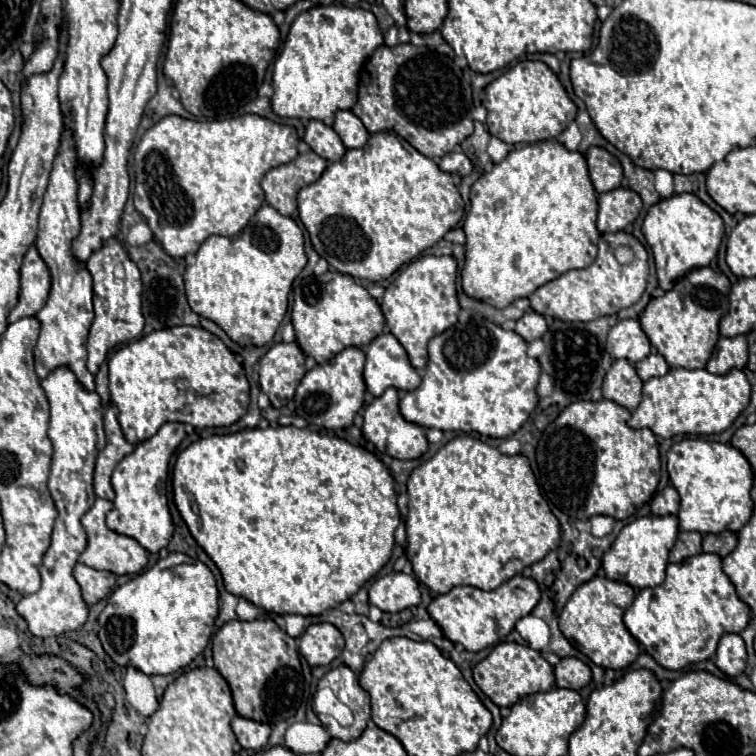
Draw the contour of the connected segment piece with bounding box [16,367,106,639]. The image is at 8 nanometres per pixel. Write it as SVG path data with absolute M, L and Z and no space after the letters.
M70 367L54 369L46 379L40 381L50 403L50 427L48 437L54 445L52 467L48 489L58 509L58 517L52 531L52 543L44 555L40 577L42 587L36 593L24 595L16 605L18 615L28 623L28 631L34 637L56 637L66 631L74 631L86 623L88 605L82 599L80 587L72 575L72 567L78 555L86 549L86 533L80 525L80 517L94 505L96 495L92 489L92 473L96 455L106 445L106 435L102 427L100 397L96 391L84 389Z

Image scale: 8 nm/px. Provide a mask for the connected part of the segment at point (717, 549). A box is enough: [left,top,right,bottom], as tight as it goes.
[702,531,736,557]

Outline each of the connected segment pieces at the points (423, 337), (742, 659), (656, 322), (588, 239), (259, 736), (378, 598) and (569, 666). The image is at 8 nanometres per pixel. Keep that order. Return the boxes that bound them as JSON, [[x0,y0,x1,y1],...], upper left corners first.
[[380,255,460,371],[714,635,746,677],[640,267,730,369],[462,141,600,309],[232,717,270,749],[368,573,420,613],[554,657,592,691]]

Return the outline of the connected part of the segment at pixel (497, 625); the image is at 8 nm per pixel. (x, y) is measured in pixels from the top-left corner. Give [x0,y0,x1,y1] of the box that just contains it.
[428,575,540,651]

